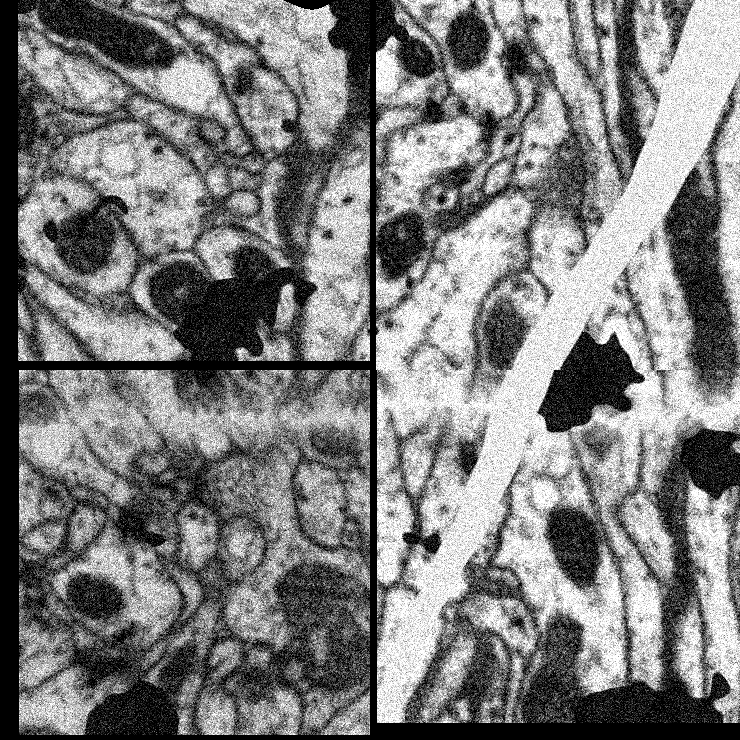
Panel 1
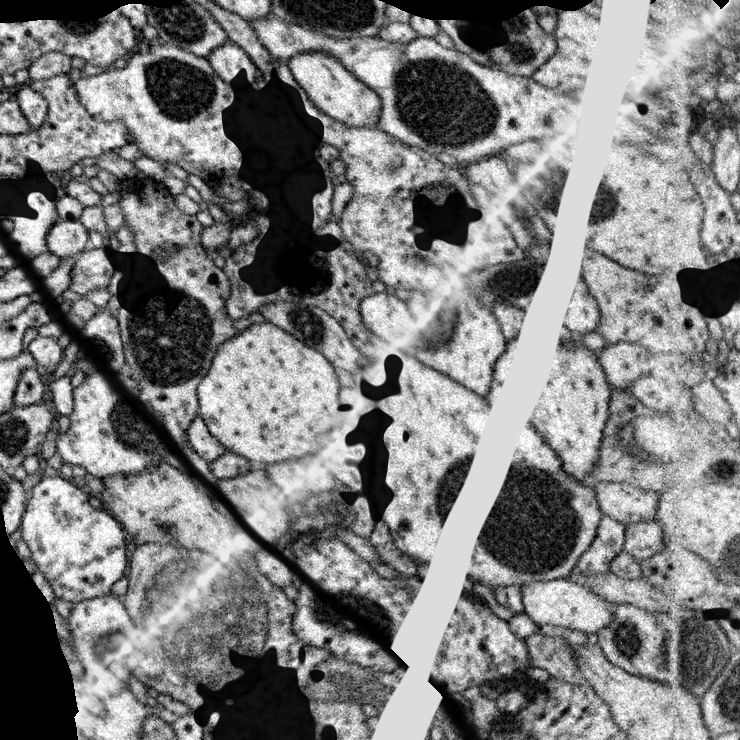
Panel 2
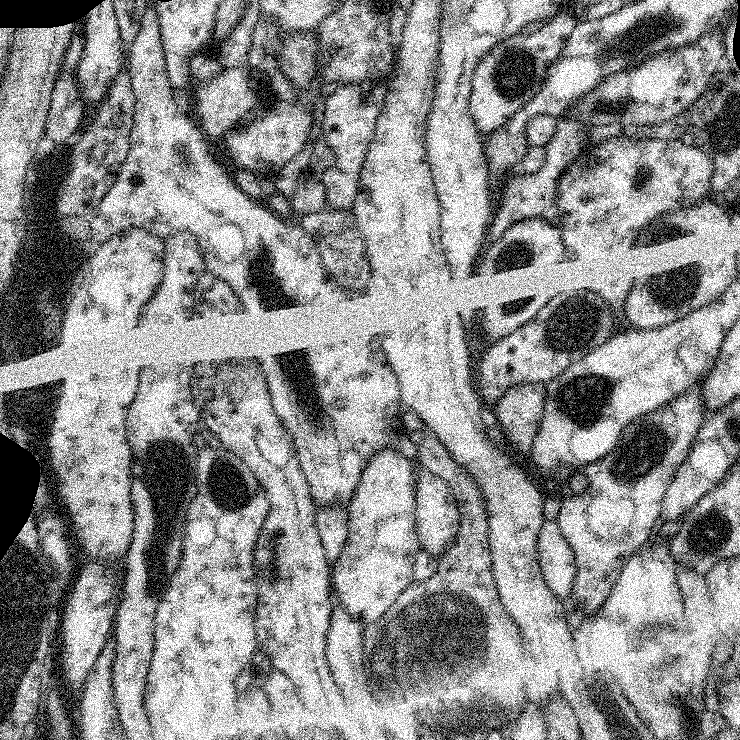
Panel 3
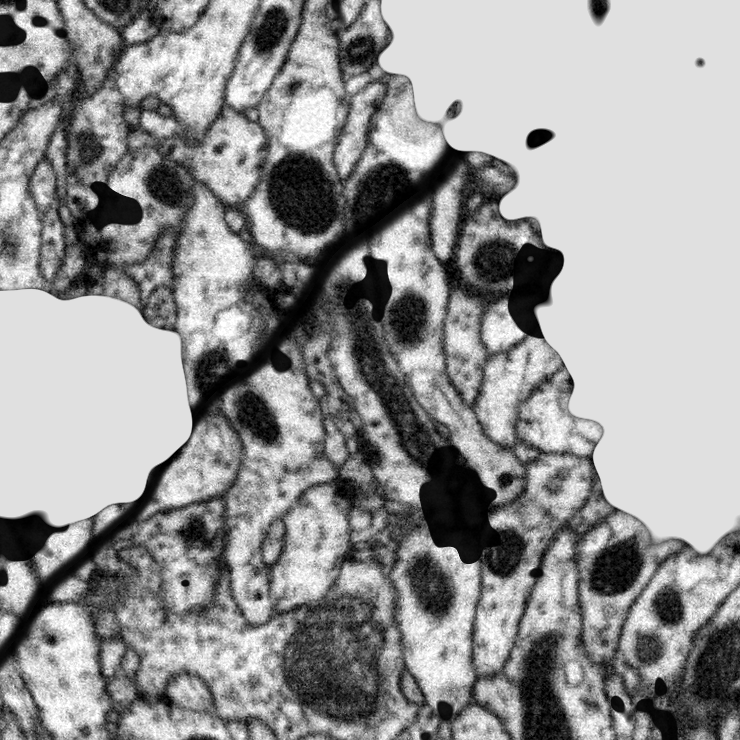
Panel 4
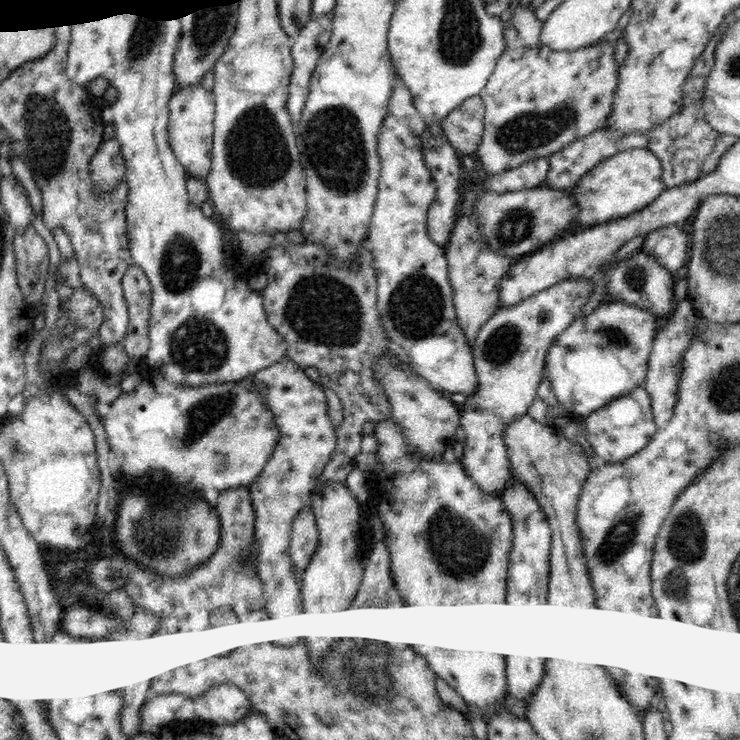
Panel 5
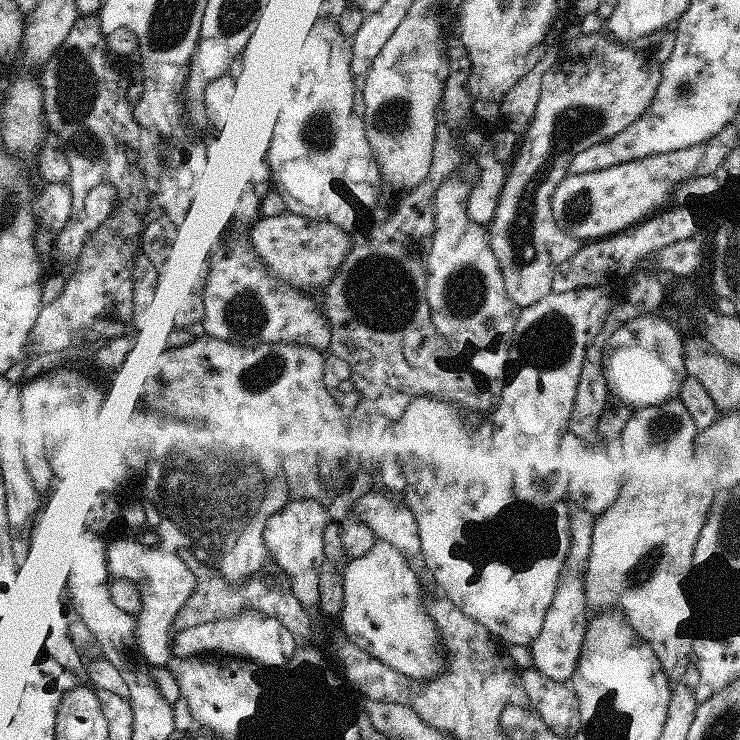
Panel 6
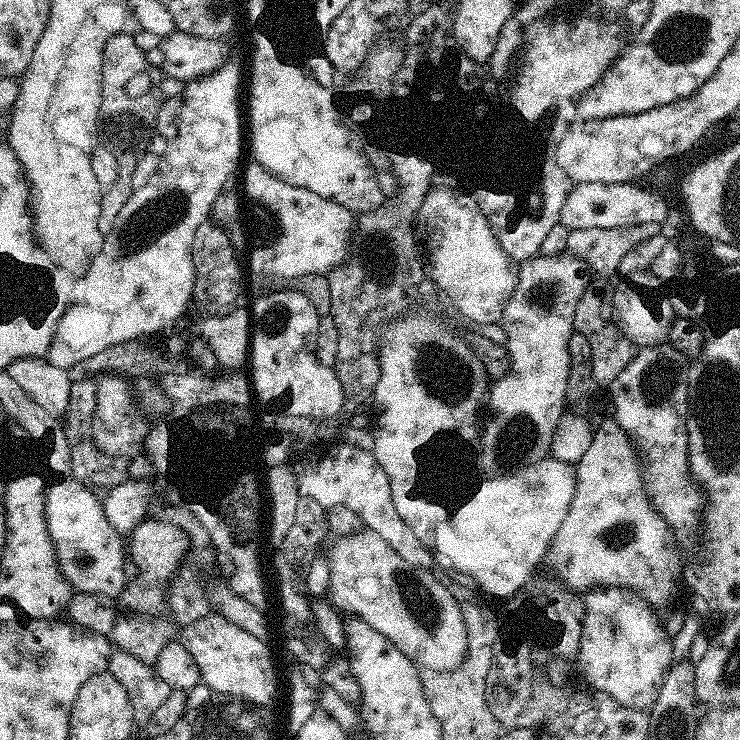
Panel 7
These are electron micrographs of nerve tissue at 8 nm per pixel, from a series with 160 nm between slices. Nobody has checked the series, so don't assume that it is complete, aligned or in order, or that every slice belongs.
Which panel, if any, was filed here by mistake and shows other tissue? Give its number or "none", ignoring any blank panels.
2

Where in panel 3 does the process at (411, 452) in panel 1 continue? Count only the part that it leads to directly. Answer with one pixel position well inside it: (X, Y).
(332, 522)

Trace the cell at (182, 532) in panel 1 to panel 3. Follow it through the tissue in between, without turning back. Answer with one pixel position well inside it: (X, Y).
(557, 564)

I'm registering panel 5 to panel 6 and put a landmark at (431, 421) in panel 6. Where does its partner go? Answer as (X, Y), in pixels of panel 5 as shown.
(396, 426)

